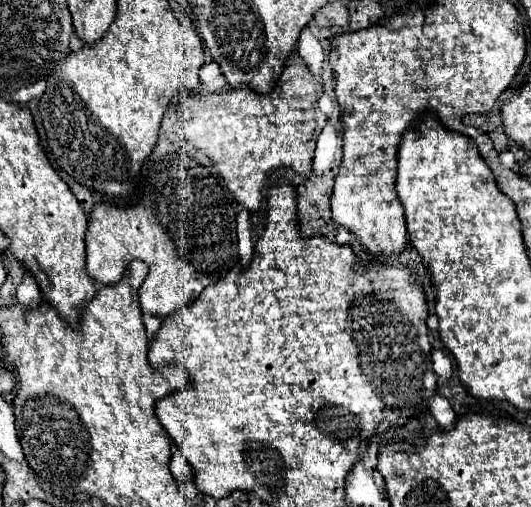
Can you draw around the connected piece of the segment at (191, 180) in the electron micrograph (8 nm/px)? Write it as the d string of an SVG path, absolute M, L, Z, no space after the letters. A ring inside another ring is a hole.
M174 103L168 107L168 113L166 113L164 119L162 119L158 143L156 143L156 147L154 147L154 151L152 151L150 161L146 161L144 167L150 169L150 171L144 171L144 185L150 185L150 187L144 187L144 197L142 197L140 205L130 207L130 209L116 209L116 207L112 207L112 205L100 205L100 203L94 205L94 209L92 209L92 213L90 213L90 221L88 221L88 231L86 231L86 271L88 271L88 275L92 277L92 281L94 281L96 285L108 287L108 285L114 285L114 283L118 283L118 281L122 279L126 267L128 267L134 259L144 261L144 263L150 267L150 273L148 273L146 281L144 281L144 285L142 285L142 289L140 289L140 307L142 313L146 313L146 315L156 315L156 317L162 317L162 319L164 319L164 317L172 315L174 311L178 311L180 307L184 307L184 305L196 301L204 287L208 287L208 285L212 285L212 283L220 281L222 277L226 277L226 271L230 271L230 269L236 265L236 261L238 261L238 245L236 245L236 203L230 199L230 195L228 195L226 189L222 187L222 179L218 177L218 173L216 173L212 161L206 159L204 153L200 153L198 149L194 149L194 147L184 139L184 133L182 133L182 129L180 129L180 123L178 123L178 117L176 117L176 105L174 105Z

